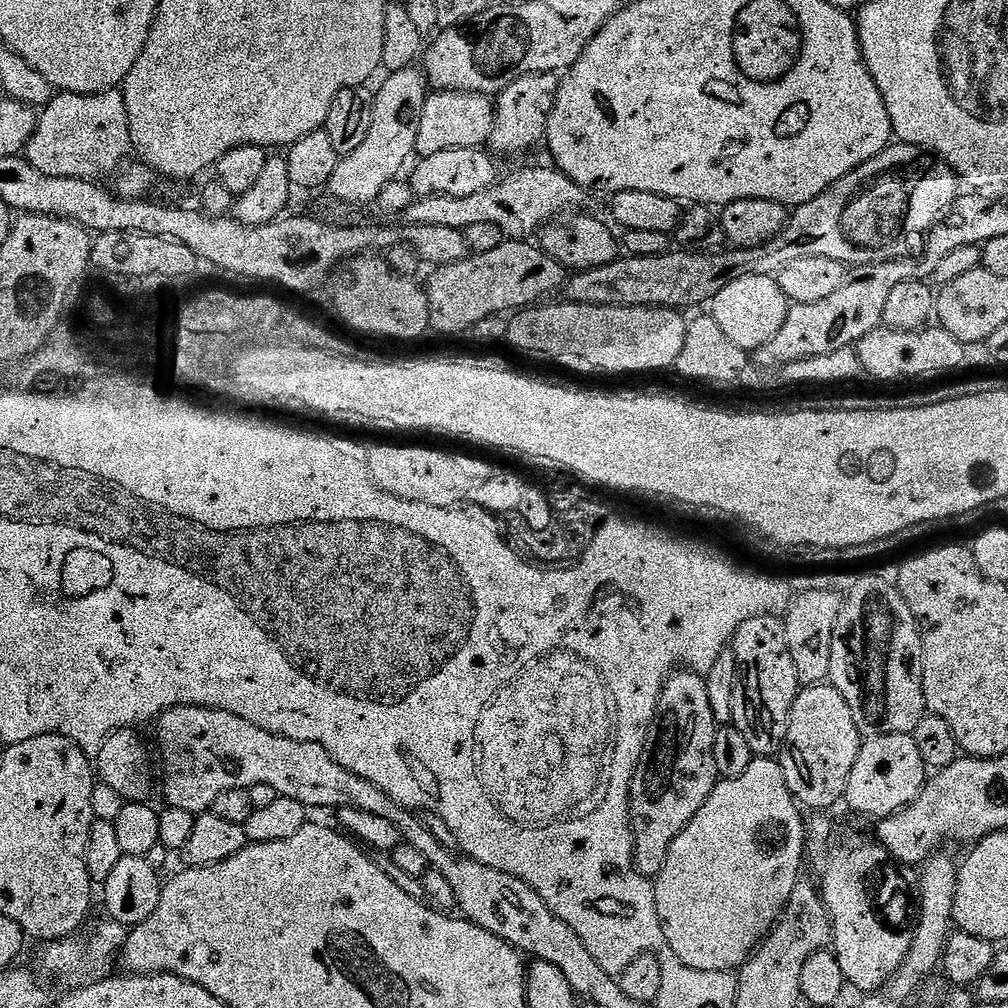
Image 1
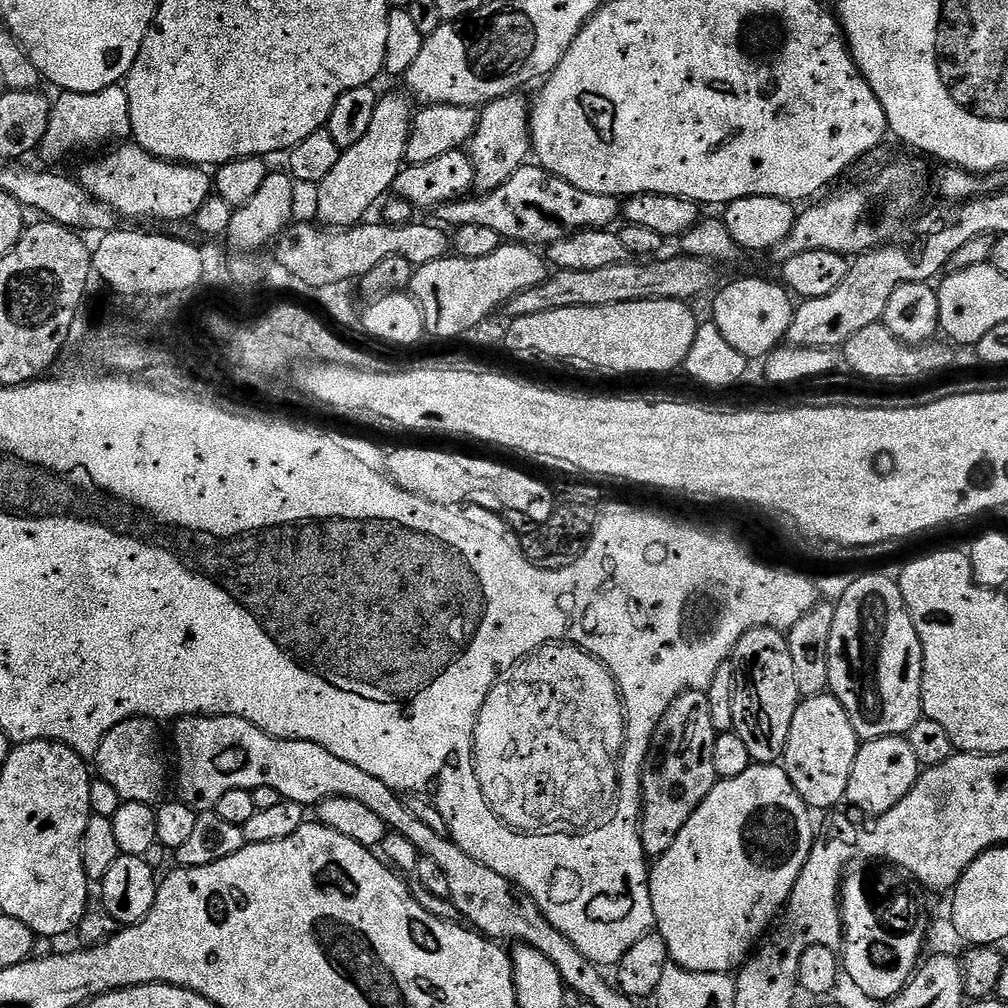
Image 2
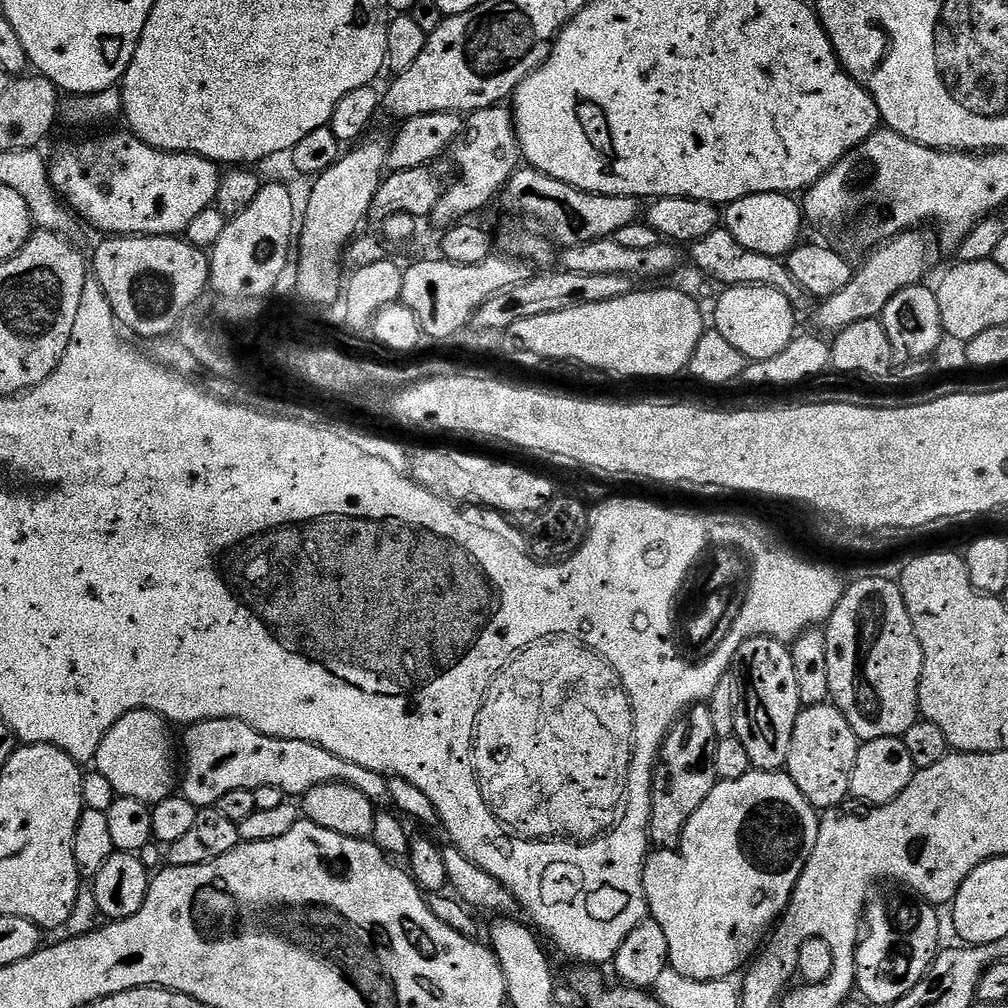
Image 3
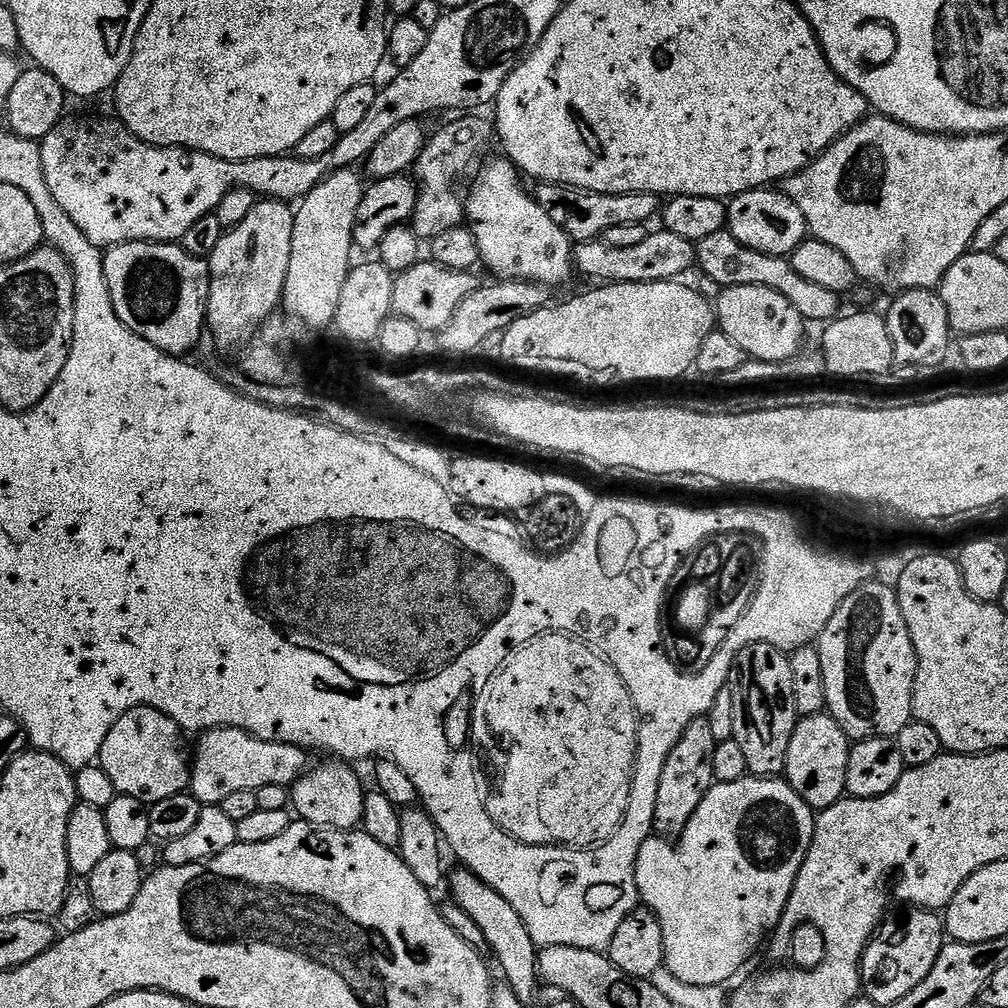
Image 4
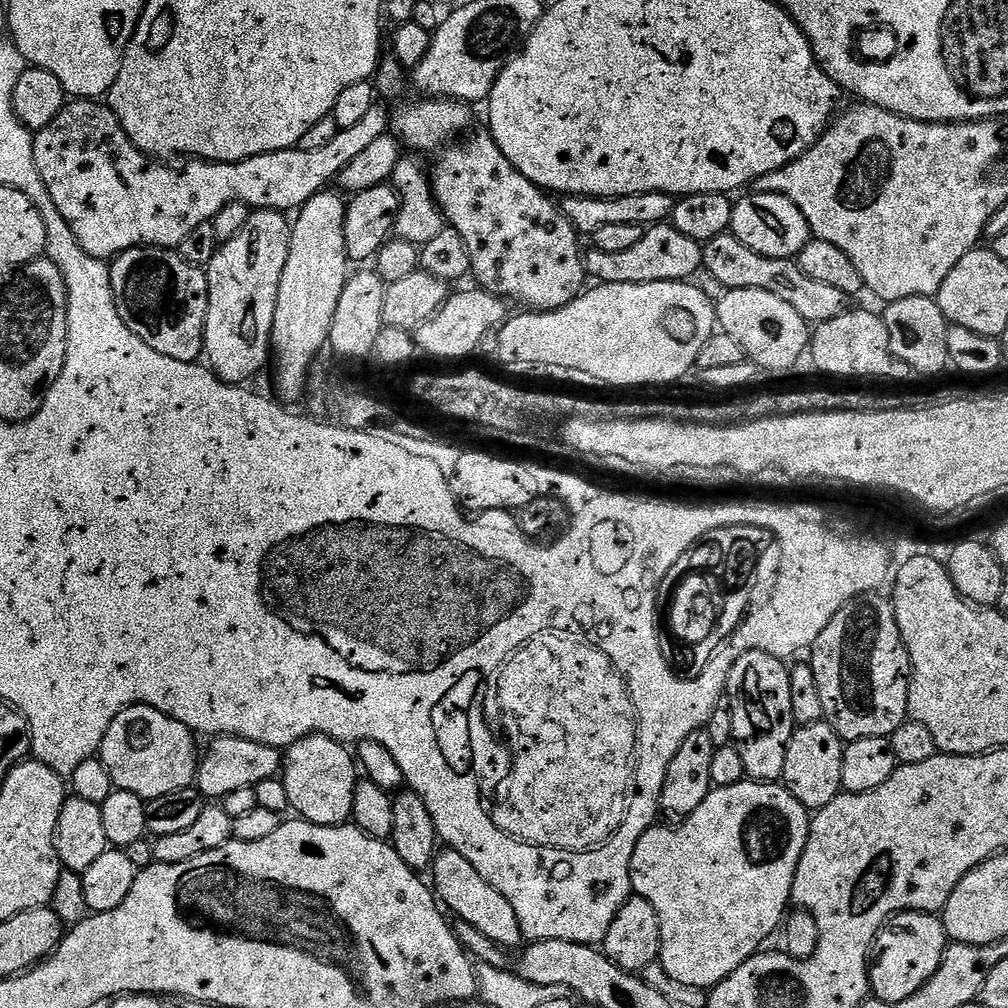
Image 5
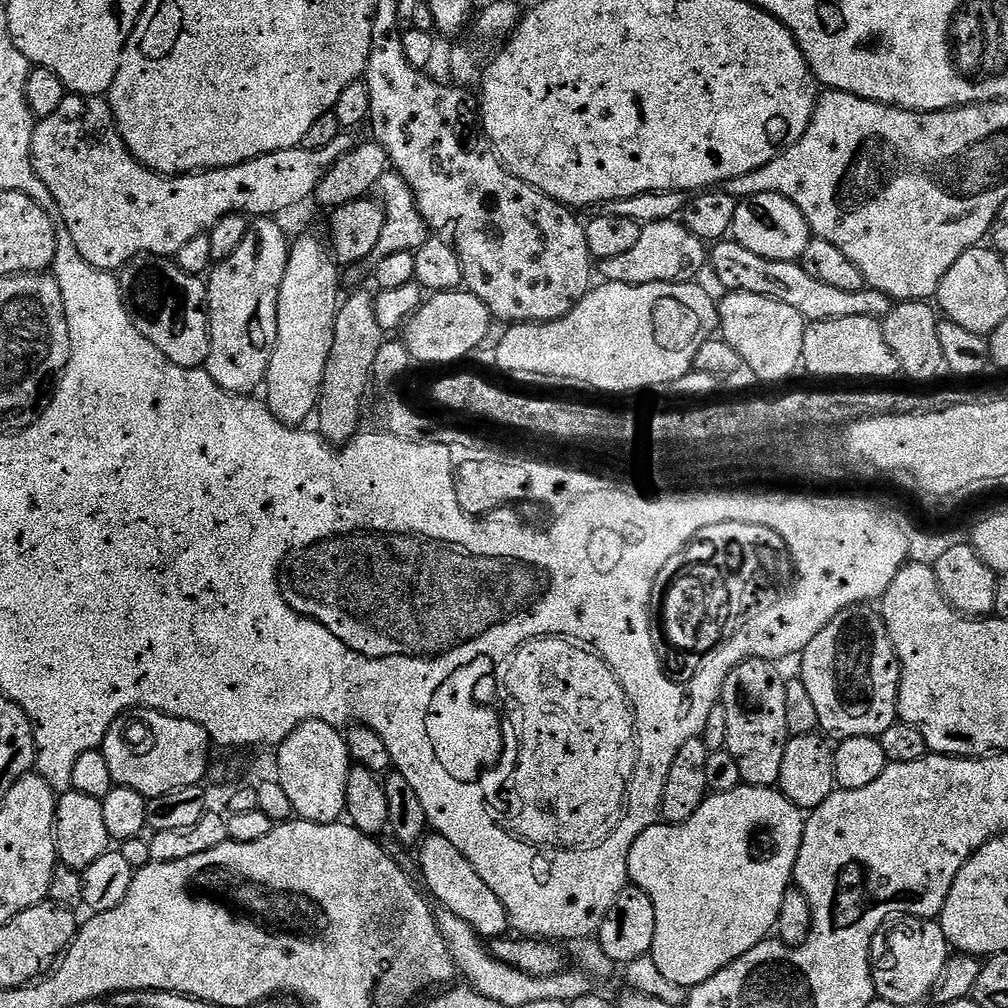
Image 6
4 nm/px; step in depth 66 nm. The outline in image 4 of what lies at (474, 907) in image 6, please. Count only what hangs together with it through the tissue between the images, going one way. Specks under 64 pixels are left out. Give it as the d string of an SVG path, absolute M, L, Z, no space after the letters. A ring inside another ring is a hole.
M460 866L457 869L457 872L453 876L451 873L446 880L447 887L452 887L451 903L462 906L462 910L466 910L470 918L474 918L474 923L482 929L482 934L486 934L488 952L496 955L496 960L504 971L503 979L516 991L522 1003L531 1005L532 995L536 992L536 984L538 985L538 949L530 938L530 930L526 930L522 918L518 918L518 910L514 910L514 906L510 906L510 902L502 898L502 894L490 890L486 882L479 880L467 868Z

